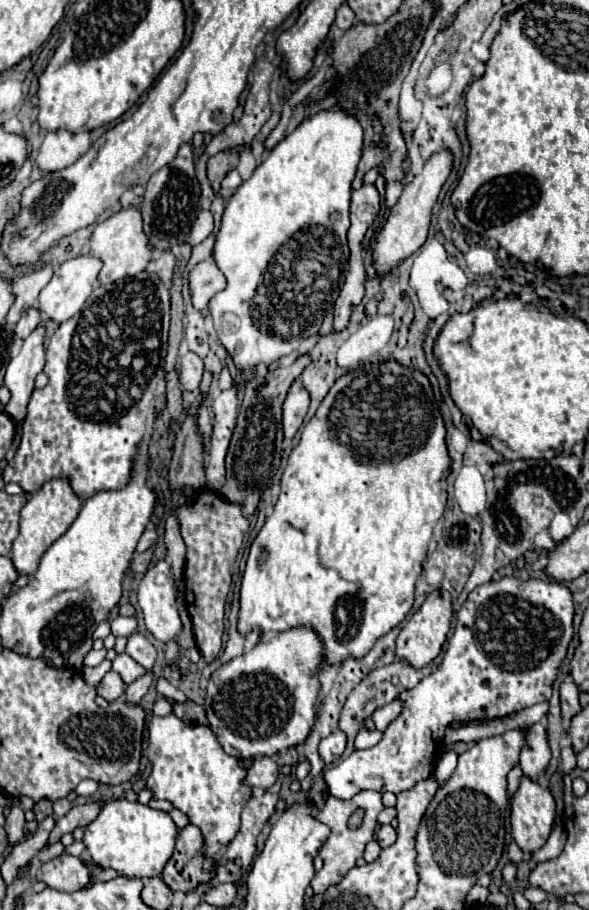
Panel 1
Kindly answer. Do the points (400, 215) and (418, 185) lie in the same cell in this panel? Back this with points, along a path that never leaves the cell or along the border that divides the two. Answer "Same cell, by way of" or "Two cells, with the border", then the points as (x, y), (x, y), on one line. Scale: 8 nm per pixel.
Same cell, by way of (410, 200)

